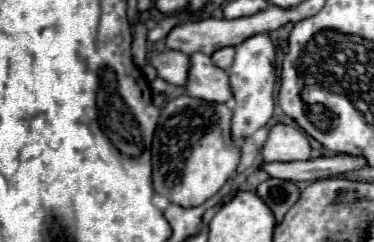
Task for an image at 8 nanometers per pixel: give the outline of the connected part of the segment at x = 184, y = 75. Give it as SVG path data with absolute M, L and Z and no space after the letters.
M165 50L161 54L155 54L151 58L151 64L157 68L159 78L173 86L187 86L189 80L189 68L191 60L187 54L177 50Z

